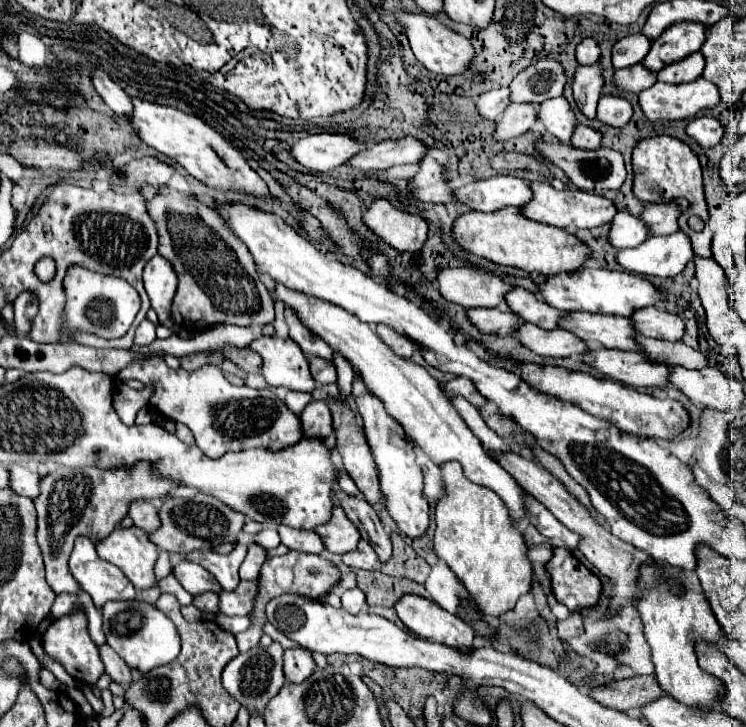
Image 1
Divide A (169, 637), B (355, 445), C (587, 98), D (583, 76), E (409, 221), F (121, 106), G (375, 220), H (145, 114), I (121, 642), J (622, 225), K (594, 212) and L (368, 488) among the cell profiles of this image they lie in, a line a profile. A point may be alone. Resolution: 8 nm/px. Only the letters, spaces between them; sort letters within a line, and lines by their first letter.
A I
B L
C D
E G
F
H
J
K

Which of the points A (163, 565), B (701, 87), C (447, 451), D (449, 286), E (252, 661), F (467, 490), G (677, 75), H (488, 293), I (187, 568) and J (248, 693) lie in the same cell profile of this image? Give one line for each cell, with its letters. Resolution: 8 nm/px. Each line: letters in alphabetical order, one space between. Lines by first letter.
A
B
C
D H
E J
F
G
I

